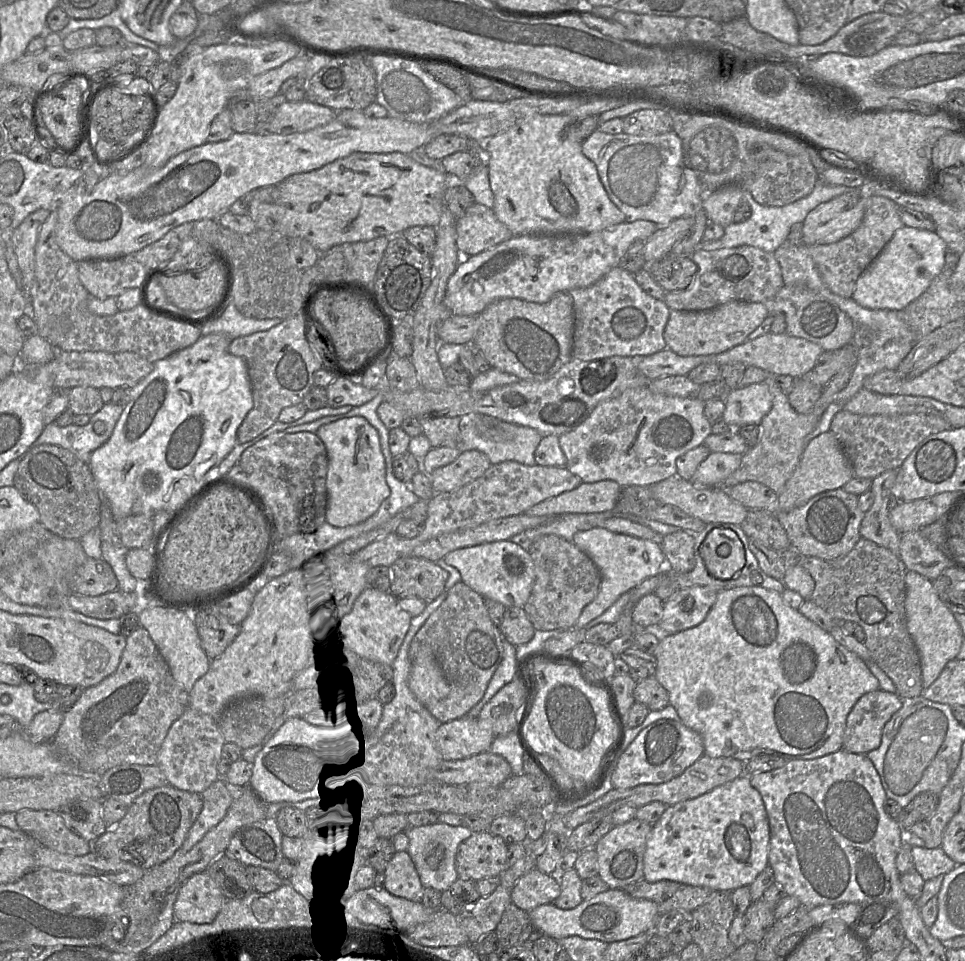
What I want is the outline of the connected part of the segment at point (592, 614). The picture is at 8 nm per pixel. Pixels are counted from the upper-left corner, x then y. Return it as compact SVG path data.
M593 528L574 534L572 543L585 553L601 574L601 583L596 598L582 611L574 627L582 628L612 606L624 593L649 577L664 571L665 556L660 544L646 539L618 534L604 528Z

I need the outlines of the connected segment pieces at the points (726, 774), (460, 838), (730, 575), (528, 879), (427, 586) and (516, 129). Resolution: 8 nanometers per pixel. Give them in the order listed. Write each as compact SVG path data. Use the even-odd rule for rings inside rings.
M706 755L700 757L679 776L660 784L642 784L630 789L611 789L597 800L579 807L563 817L563 823L569 830L574 830L595 817L612 814L624 805L641 807L654 801L668 806L701 796L714 788L746 775L745 762L732 757L712 758Z
M445 823L408 827L406 834L409 838L408 853L415 864L422 885L444 891L458 878L456 870L456 852L459 845L472 836L474 832L465 825L451 826Z
M714 528L700 547L708 572L720 580L737 578L745 565L745 549L730 529Z
M535 867L516 882L511 890L511 900L519 908L531 911L543 904L554 904L560 893L558 876Z
M417 557L399 559L390 568L389 592L397 600L416 598L430 603L444 591L449 577L437 562Z
M534 114L519 119L485 142L489 181L494 194L492 211L514 236L592 233L625 221L625 215L609 198L596 165L583 154L582 143L565 137L568 127L577 120L568 114Z

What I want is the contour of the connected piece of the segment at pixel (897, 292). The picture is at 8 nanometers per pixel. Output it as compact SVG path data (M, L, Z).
M903 226L857 279L853 300L864 308L904 310L923 294L945 266L946 243L934 231Z

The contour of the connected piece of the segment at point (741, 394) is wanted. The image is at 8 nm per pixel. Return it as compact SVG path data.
M755 383L729 391L724 403L721 420L730 427L760 425L762 418L772 407L772 395L766 383Z

